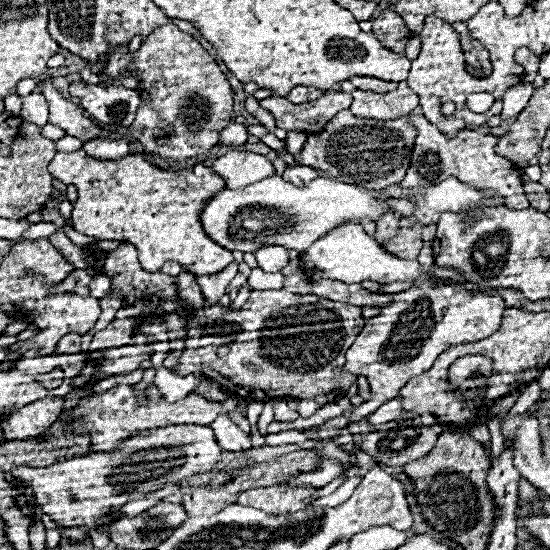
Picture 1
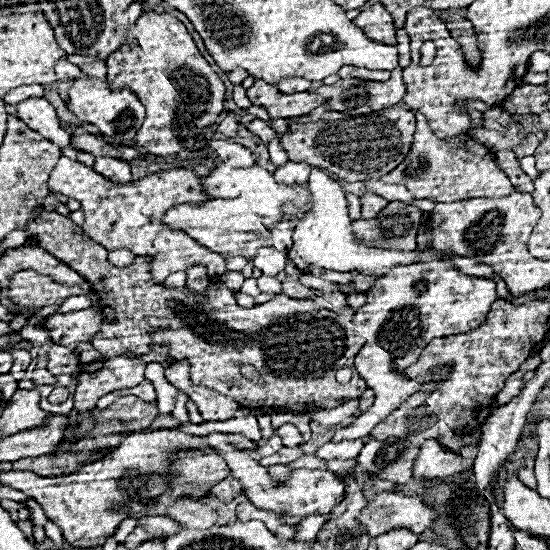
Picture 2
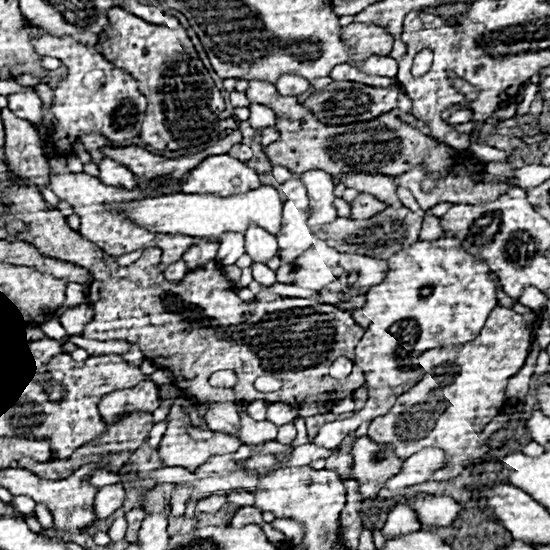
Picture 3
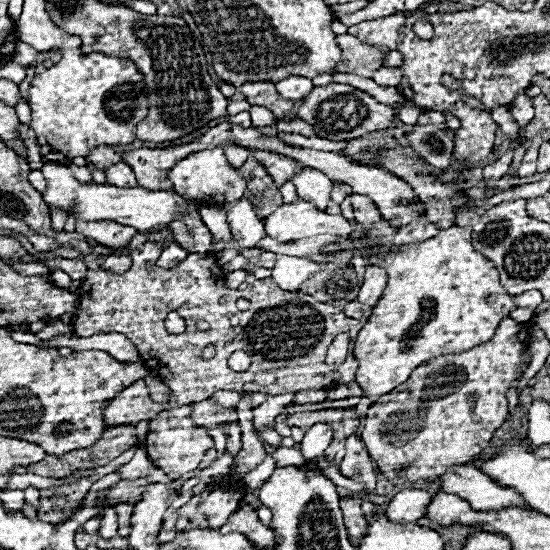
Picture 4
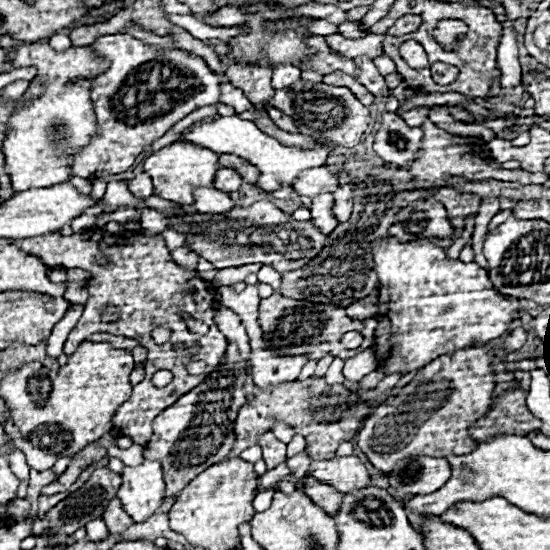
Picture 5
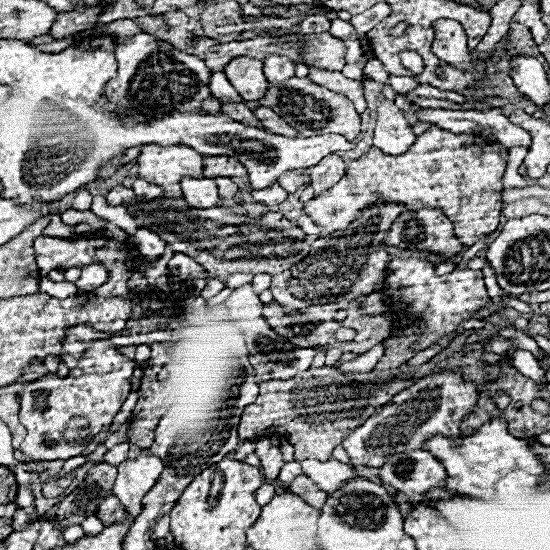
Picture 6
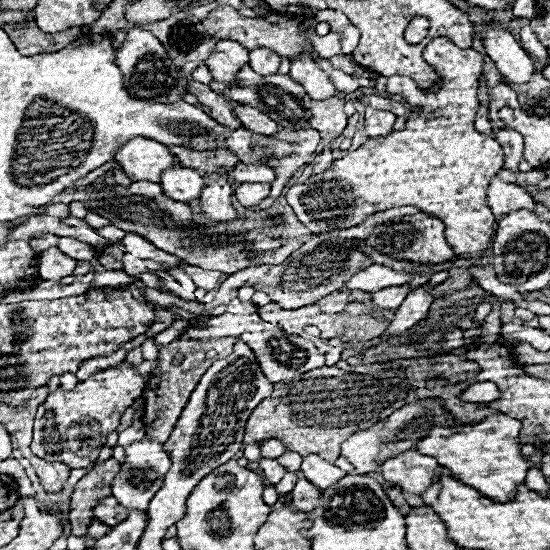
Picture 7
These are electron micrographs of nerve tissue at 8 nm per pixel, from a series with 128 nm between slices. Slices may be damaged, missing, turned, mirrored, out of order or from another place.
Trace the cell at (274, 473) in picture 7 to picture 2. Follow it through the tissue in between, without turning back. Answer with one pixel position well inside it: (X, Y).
(244, 423)

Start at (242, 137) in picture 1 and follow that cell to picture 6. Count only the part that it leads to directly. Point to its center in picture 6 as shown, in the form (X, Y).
(228, 190)

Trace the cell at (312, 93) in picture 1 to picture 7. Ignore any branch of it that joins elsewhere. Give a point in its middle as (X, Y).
(265, 62)

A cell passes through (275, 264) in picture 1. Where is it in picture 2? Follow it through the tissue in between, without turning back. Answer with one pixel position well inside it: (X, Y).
(270, 260)

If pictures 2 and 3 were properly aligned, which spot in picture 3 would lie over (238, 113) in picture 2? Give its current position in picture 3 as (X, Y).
(239, 118)

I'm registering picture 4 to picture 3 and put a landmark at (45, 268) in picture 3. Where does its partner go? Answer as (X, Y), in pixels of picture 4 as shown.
(39, 262)

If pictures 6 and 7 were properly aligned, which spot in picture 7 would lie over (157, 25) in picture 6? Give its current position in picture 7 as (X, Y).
(149, 22)

